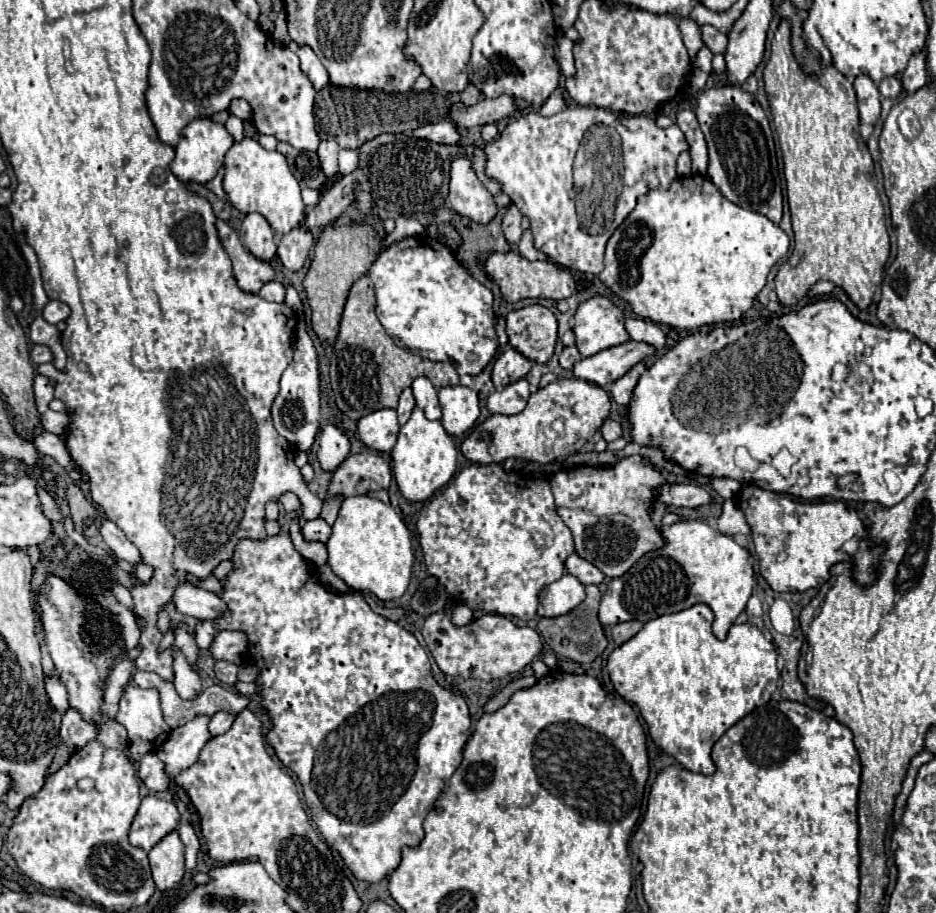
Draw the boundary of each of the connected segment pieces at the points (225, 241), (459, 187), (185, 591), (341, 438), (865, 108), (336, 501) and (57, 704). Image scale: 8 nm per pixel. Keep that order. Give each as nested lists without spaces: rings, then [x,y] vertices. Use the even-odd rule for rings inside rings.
[[[216,220],[216,230],[220,242],[232,260],[232,272],[238,282],[238,288],[244,292],[258,292],[266,282],[274,278],[274,268],[268,262],[256,260],[238,240],[238,234],[224,222]]]
[[[463,156],[456,158],[450,164],[448,200],[450,208],[456,214],[466,216],[478,224],[484,224],[484,220],[492,220],[498,212],[494,196],[478,180],[472,162]]]
[[[182,582],[176,586],[172,594],[172,604],[178,612],[194,616],[198,620],[214,620],[226,610],[226,604],[216,594],[202,590],[190,582]]]
[[[326,426],[318,438],[318,462],[322,470],[336,470],[350,452],[350,440],[336,426]]]
[[[858,76],[854,80],[854,90],[858,98],[858,112],[860,122],[874,126],[880,118],[880,92],[876,84],[868,76]]]
[[[334,496],[323,501],[320,517],[324,519],[330,526],[334,524],[338,516],[338,508],[340,508],[342,501],[342,496]]]
[[[56,674],[46,676],[44,680],[46,680],[44,684],[46,684],[46,692],[48,692],[48,698],[50,698],[52,706],[54,706],[60,714],[64,714],[64,712],[70,708],[70,704],[68,704],[68,692],[66,692],[64,684],[58,680]]]

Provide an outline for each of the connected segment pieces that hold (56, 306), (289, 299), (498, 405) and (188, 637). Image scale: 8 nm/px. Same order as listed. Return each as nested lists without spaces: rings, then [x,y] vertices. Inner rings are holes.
[[[50,300],[44,308],[44,320],[50,322],[50,324],[58,324],[60,320],[66,320],[70,316],[70,308],[64,304],[64,302],[58,302],[58,300]]]
[[[286,286],[286,298],[284,298],[284,304],[288,304],[294,312],[298,312],[298,310],[302,310],[302,300],[300,300],[300,296],[298,296],[298,292],[296,292],[296,288],[294,286]]]
[[[520,378],[508,384],[504,390],[492,392],[488,396],[488,410],[492,414],[518,414],[524,410],[528,396],[530,396],[528,382],[526,378]]]
[[[172,624],[172,628],[176,628],[176,642],[174,646],[178,646],[184,656],[188,658],[188,662],[196,668],[196,658],[198,658],[198,646],[192,638],[192,634],[186,630],[186,626],[178,626],[178,624]]]

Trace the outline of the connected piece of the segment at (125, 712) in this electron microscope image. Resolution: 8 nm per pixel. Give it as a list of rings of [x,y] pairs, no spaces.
[[[126,684],[122,688],[122,698],[120,698],[120,710],[116,714],[116,722],[120,722],[128,730],[128,754],[134,762],[140,762],[140,758],[152,750],[158,750],[160,744],[168,738],[168,724],[164,724],[162,710],[160,710],[160,698],[156,690],[144,690],[132,684]]]

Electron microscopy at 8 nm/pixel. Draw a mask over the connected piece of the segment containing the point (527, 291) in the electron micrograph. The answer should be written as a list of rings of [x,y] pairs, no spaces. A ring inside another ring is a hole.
[[[494,252],[486,258],[484,262],[486,274],[498,284],[502,298],[506,302],[518,302],[526,298],[552,298],[552,300],[564,300],[570,294],[576,292],[576,280],[566,268],[558,268],[550,262],[530,262],[524,256],[510,252],[510,254],[500,254]]]

